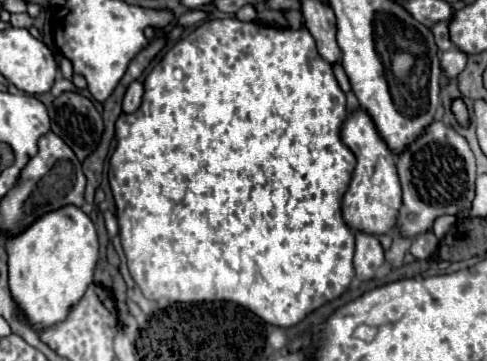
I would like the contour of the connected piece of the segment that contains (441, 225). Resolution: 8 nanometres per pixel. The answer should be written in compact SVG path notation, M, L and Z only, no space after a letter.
M441 215L441 217L435 219L431 231L437 235L437 239L441 239L441 237L449 231L449 227L451 227L453 223L455 223L455 217L453 217L453 215Z

